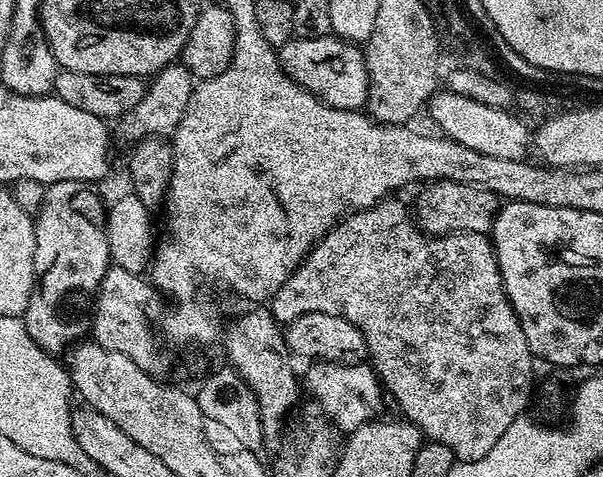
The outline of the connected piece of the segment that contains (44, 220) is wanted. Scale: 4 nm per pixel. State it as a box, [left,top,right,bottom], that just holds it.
[23,181,113,349]

